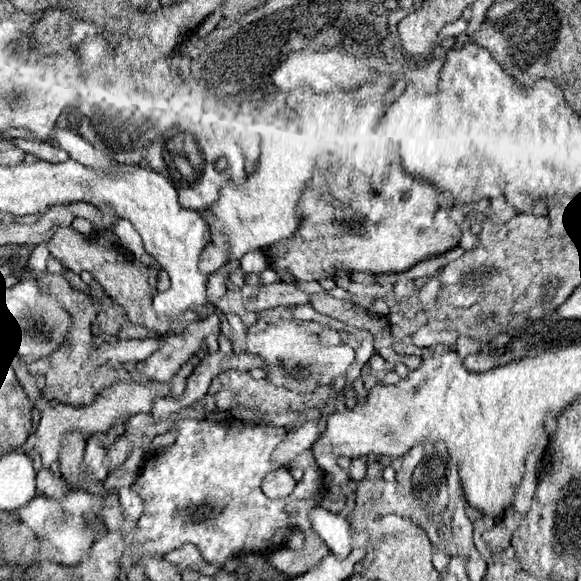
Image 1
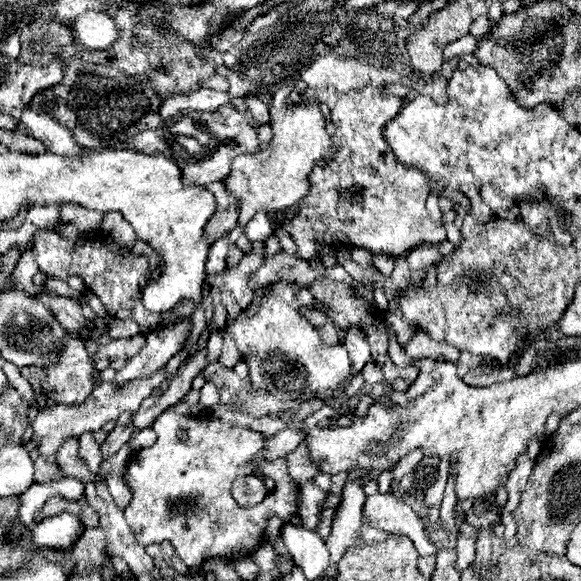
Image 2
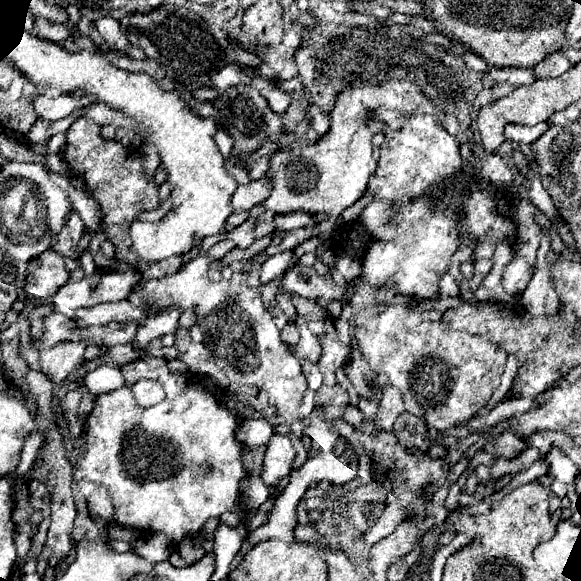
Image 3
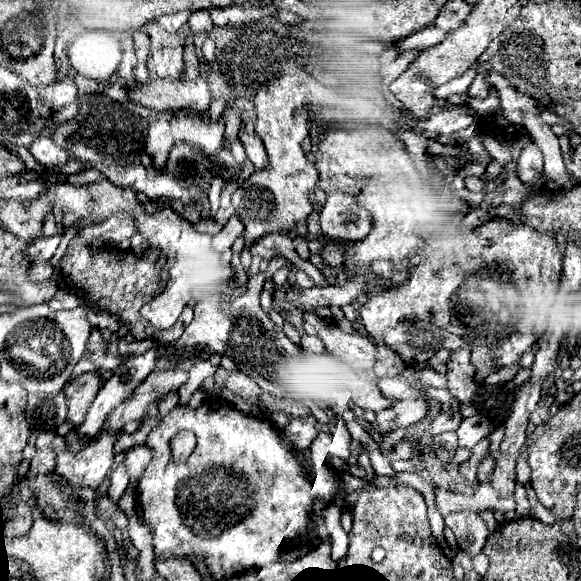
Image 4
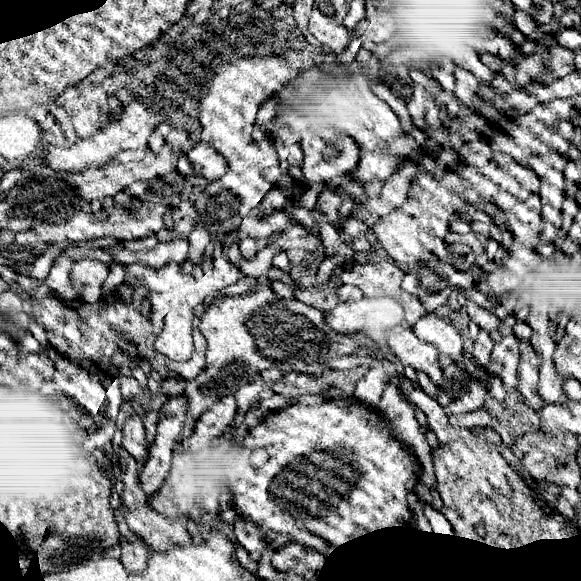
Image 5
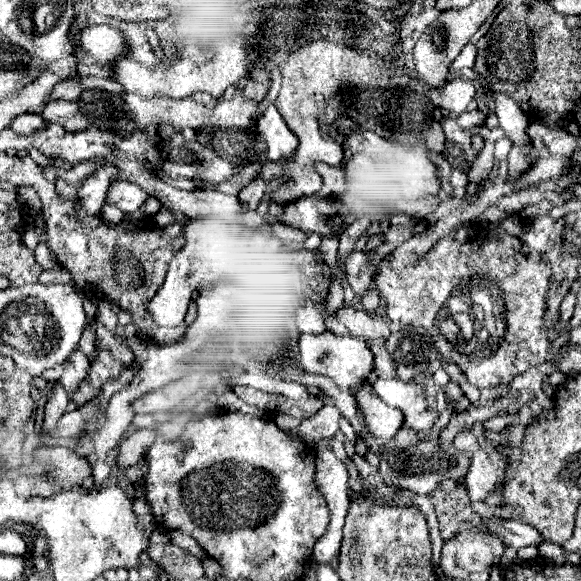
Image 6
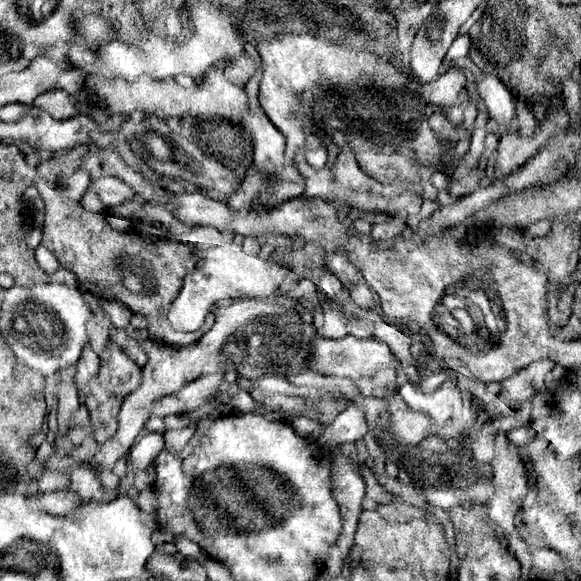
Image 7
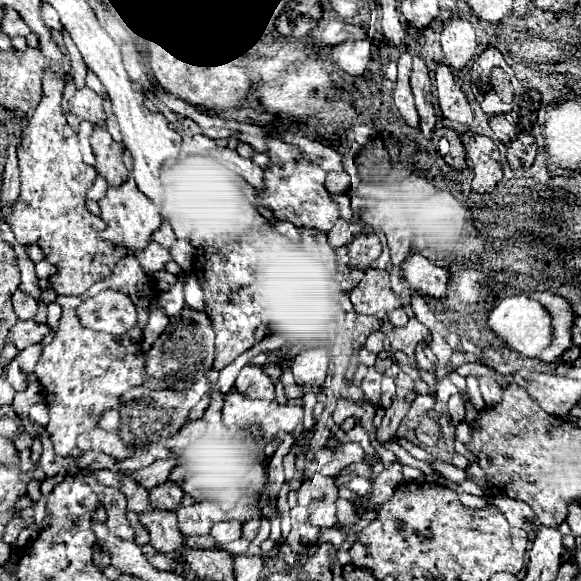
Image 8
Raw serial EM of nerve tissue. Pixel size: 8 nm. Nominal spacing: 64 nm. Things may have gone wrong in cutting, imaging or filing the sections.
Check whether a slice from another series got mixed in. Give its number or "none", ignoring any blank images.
8

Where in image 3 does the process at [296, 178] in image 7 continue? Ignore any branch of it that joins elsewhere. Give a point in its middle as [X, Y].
[318, 120]

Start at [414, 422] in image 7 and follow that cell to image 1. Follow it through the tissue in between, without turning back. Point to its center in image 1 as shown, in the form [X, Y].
[297, 362]

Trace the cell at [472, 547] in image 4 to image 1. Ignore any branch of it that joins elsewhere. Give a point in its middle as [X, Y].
[455, 580]

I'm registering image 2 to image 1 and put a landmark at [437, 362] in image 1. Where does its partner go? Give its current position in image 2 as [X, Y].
[437, 375]

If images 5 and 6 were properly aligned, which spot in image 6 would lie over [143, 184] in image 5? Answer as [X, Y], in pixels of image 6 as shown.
[208, 131]

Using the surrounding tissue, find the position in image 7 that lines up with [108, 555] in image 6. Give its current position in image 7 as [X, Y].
[116, 568]

